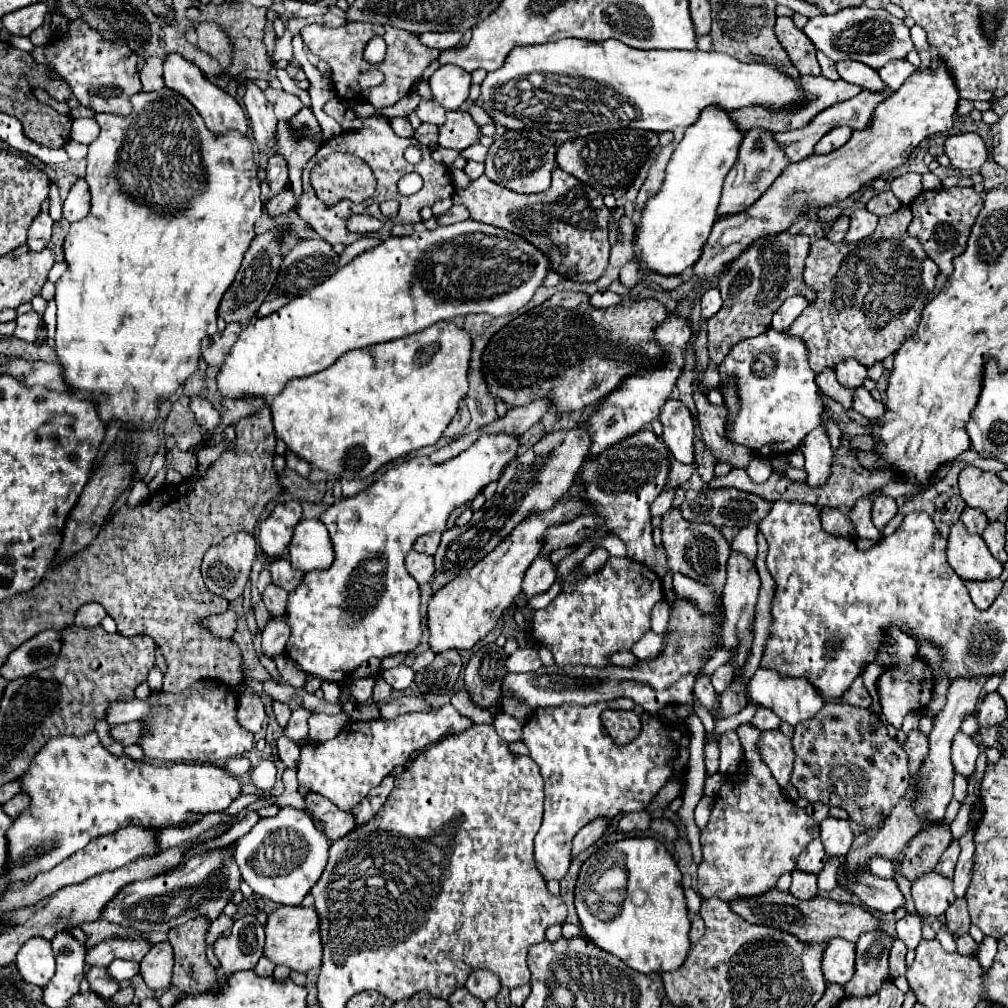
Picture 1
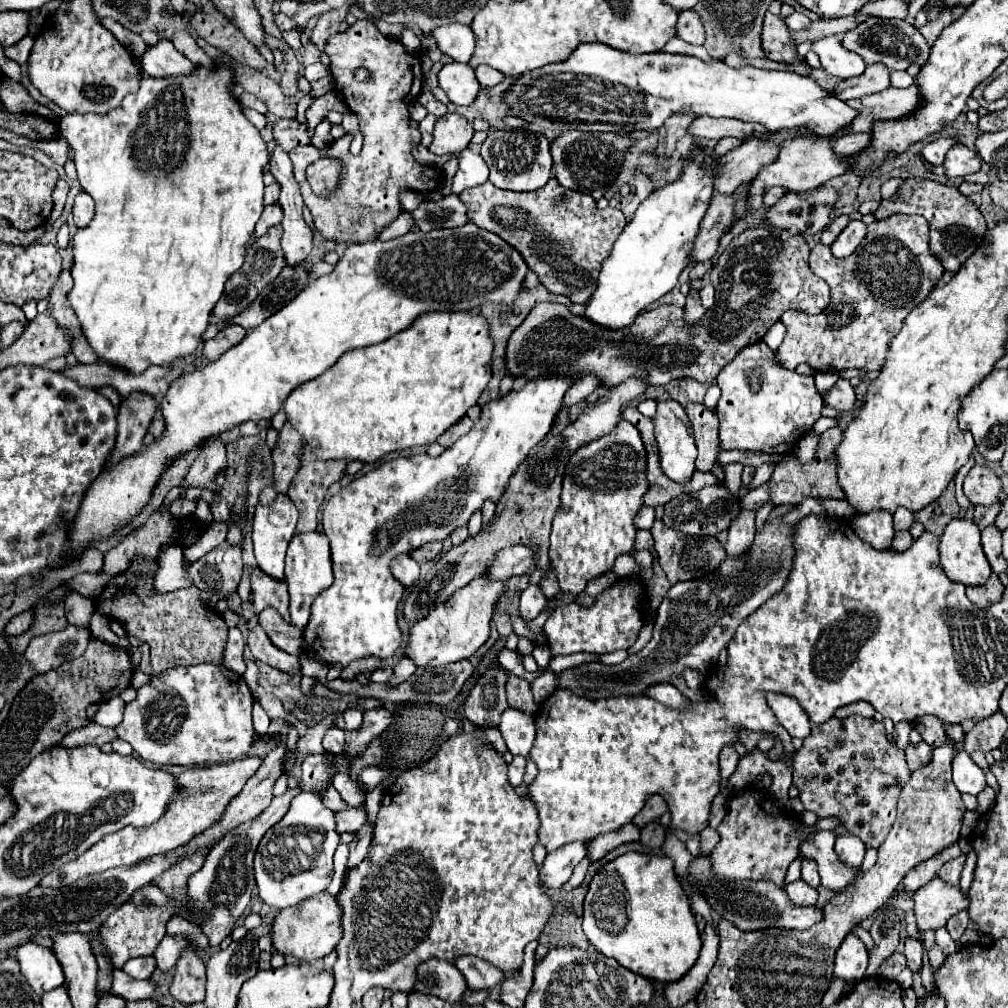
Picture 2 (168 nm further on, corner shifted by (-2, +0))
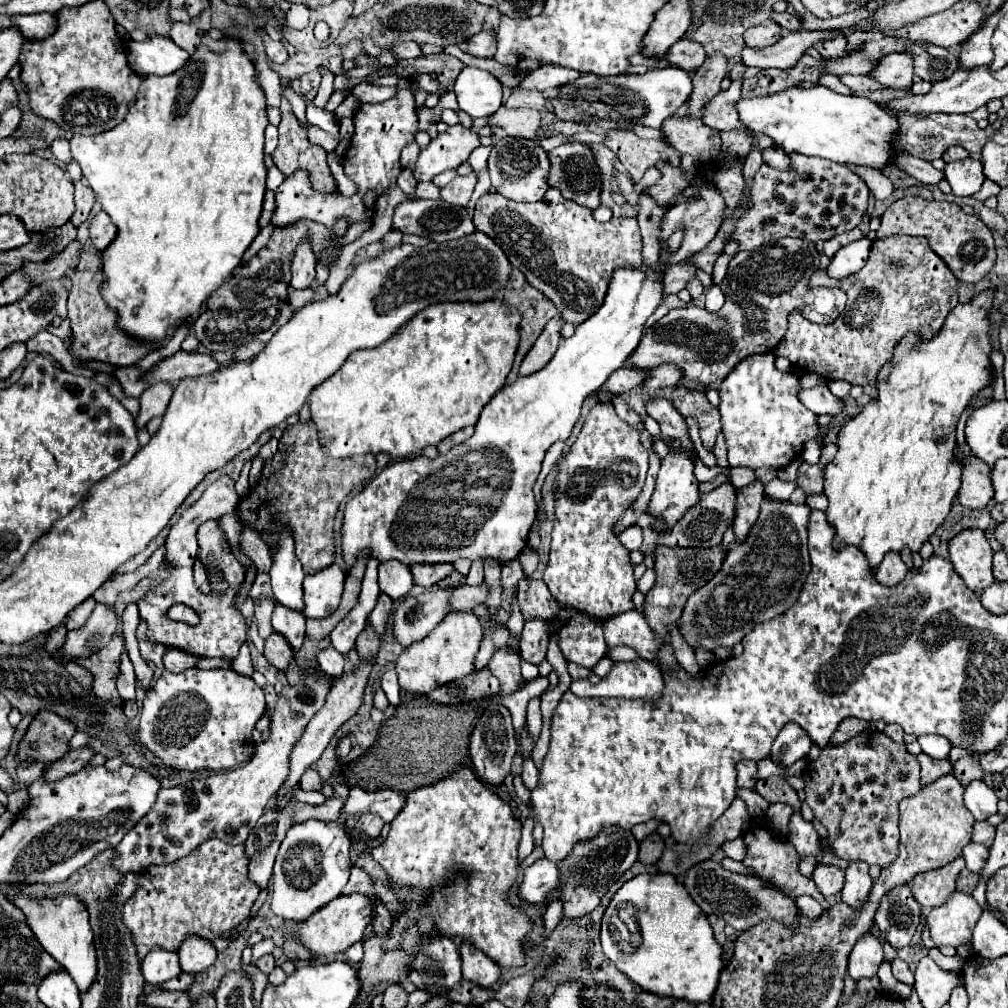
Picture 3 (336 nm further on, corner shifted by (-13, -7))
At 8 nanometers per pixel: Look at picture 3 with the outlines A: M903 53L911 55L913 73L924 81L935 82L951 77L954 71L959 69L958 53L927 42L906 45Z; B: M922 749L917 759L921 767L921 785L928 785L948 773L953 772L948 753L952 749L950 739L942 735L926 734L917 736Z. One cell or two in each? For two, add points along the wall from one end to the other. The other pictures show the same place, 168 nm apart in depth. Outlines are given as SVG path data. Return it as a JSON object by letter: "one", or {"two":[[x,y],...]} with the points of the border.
{"A":"one","B":{"two":[[922,752],[934,758],[947,758]]}}

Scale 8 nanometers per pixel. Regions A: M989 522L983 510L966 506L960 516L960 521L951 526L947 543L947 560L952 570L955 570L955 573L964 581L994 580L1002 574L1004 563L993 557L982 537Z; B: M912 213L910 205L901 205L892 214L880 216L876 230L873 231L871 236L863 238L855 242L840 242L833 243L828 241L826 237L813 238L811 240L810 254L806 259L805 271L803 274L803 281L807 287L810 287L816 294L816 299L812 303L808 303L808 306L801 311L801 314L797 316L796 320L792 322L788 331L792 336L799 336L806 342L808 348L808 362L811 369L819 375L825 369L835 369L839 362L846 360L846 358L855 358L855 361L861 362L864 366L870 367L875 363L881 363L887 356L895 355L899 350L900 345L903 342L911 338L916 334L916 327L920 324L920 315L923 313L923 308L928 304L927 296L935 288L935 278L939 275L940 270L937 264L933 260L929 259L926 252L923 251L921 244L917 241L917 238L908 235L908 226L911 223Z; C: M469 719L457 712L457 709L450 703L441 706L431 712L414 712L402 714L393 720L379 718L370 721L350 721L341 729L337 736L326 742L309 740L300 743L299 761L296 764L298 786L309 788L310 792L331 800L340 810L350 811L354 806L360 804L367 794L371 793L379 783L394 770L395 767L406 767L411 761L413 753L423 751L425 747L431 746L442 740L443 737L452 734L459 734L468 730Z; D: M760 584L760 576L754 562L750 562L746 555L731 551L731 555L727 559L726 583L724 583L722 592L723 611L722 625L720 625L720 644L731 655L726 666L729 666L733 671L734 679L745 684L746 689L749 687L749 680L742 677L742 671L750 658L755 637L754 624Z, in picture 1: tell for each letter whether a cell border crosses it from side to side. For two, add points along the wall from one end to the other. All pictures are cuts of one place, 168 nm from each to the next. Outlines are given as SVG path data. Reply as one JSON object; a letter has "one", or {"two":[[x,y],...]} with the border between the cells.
{"A":{"two":[[960,520],[969,533],[981,535]]},"B":"one","C":"one","D":"one"}

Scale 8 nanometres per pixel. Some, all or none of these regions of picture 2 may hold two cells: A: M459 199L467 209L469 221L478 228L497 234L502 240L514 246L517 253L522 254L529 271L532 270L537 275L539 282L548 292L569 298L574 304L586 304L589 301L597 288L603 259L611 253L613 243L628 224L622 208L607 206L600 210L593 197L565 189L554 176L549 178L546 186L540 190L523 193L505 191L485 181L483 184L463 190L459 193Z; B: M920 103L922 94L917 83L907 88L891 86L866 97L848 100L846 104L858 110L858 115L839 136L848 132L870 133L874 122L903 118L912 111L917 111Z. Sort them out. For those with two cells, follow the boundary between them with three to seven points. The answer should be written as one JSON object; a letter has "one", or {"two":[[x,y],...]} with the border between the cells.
{"A":"one","B":"one"}

